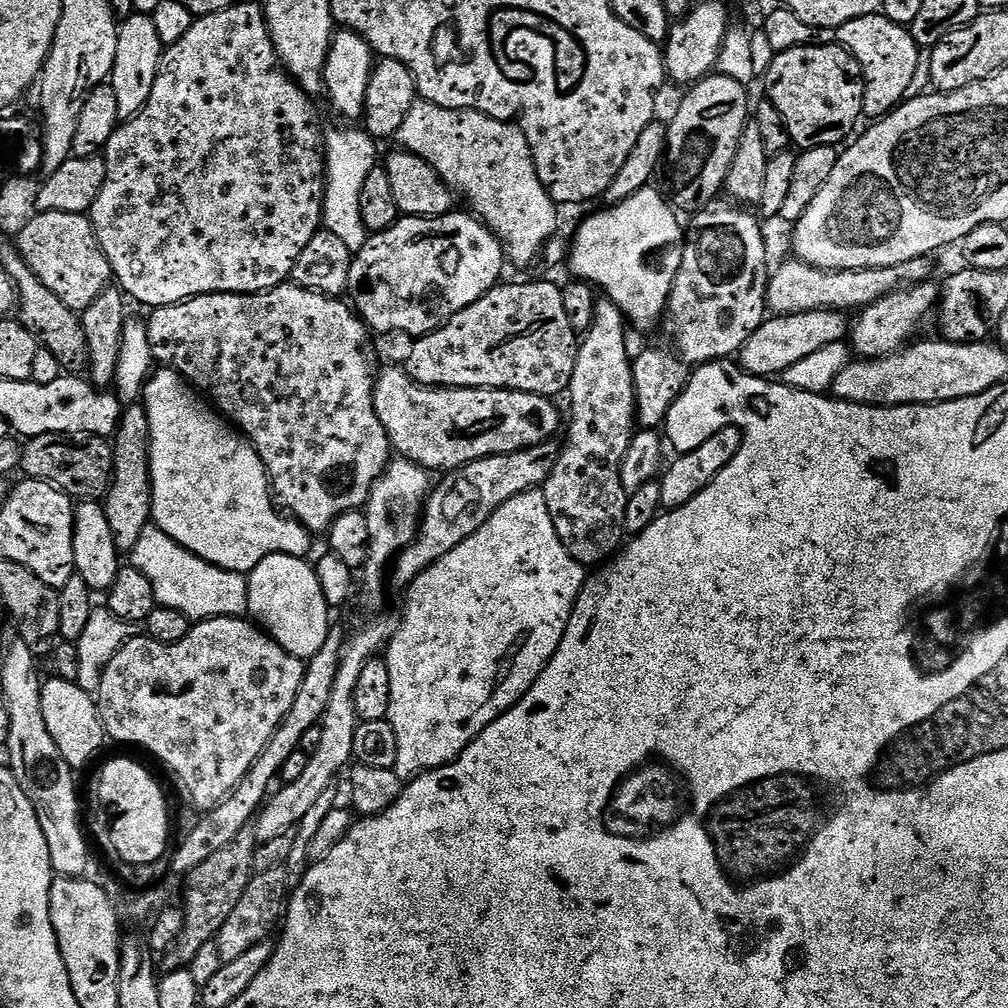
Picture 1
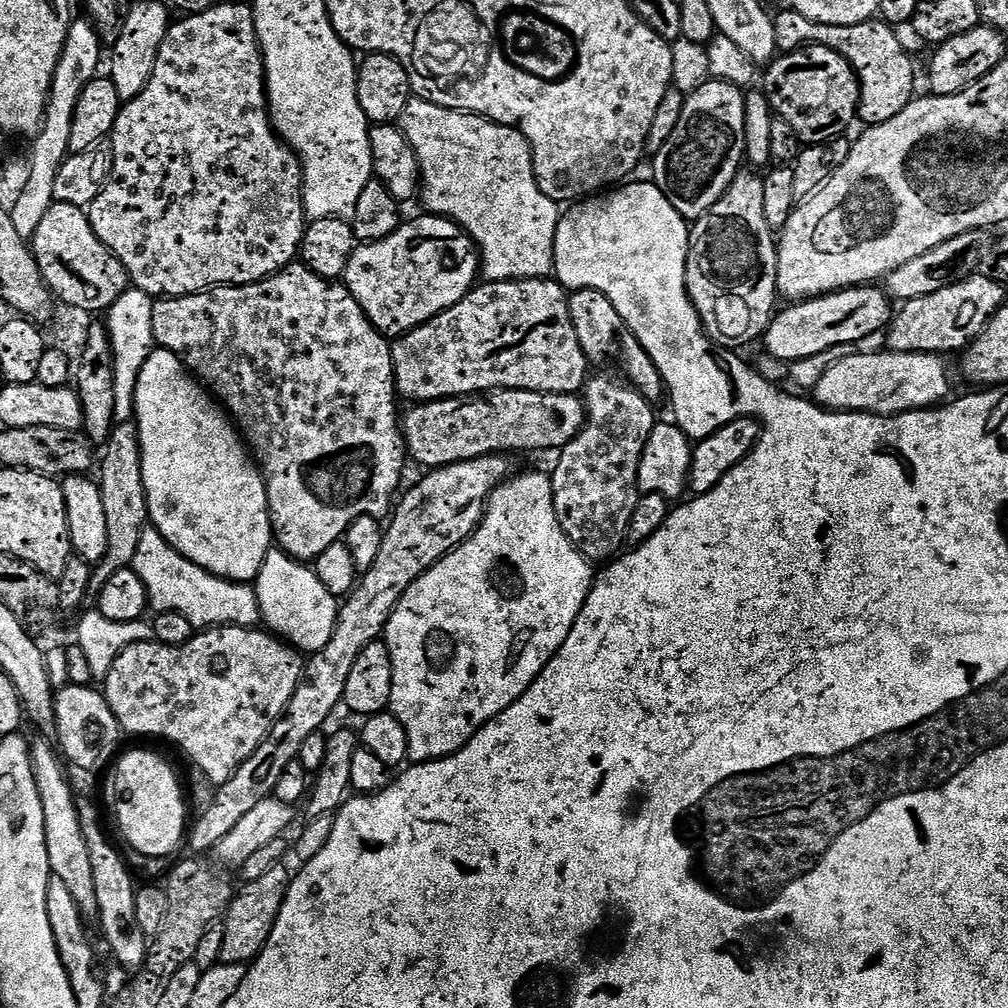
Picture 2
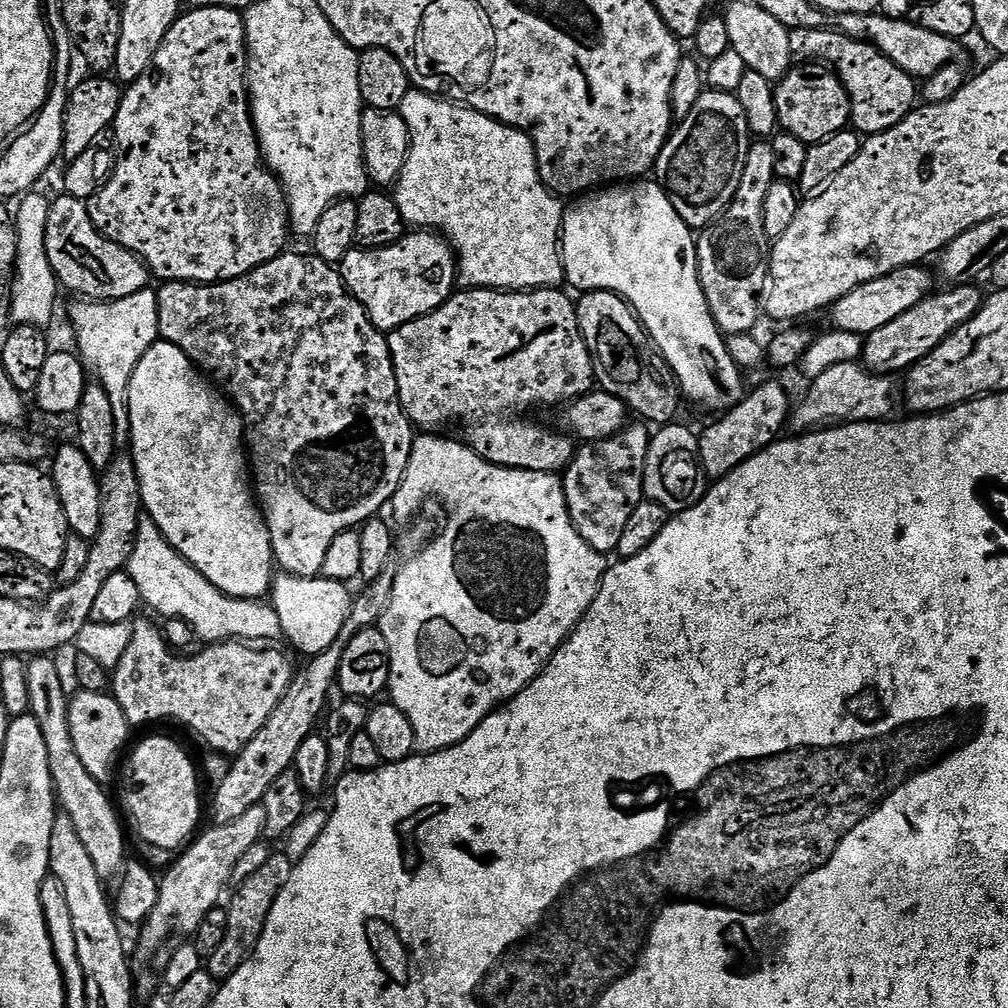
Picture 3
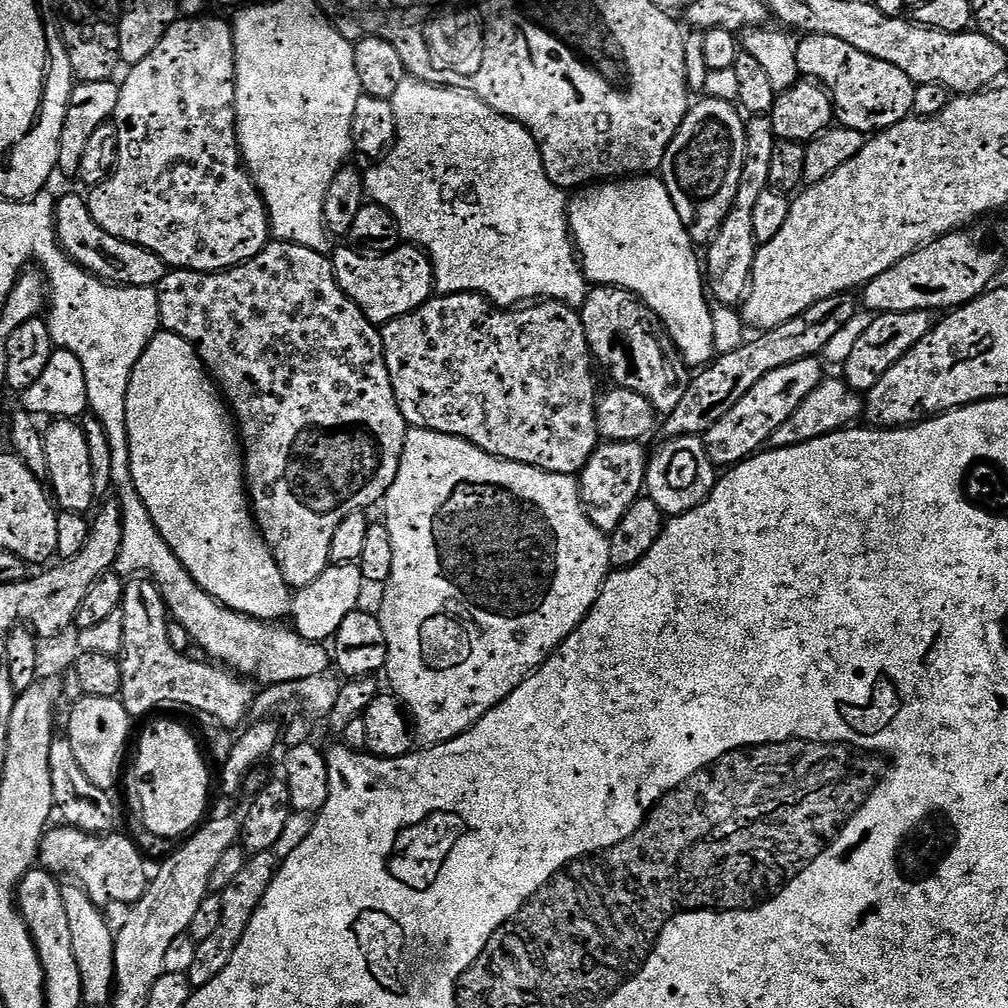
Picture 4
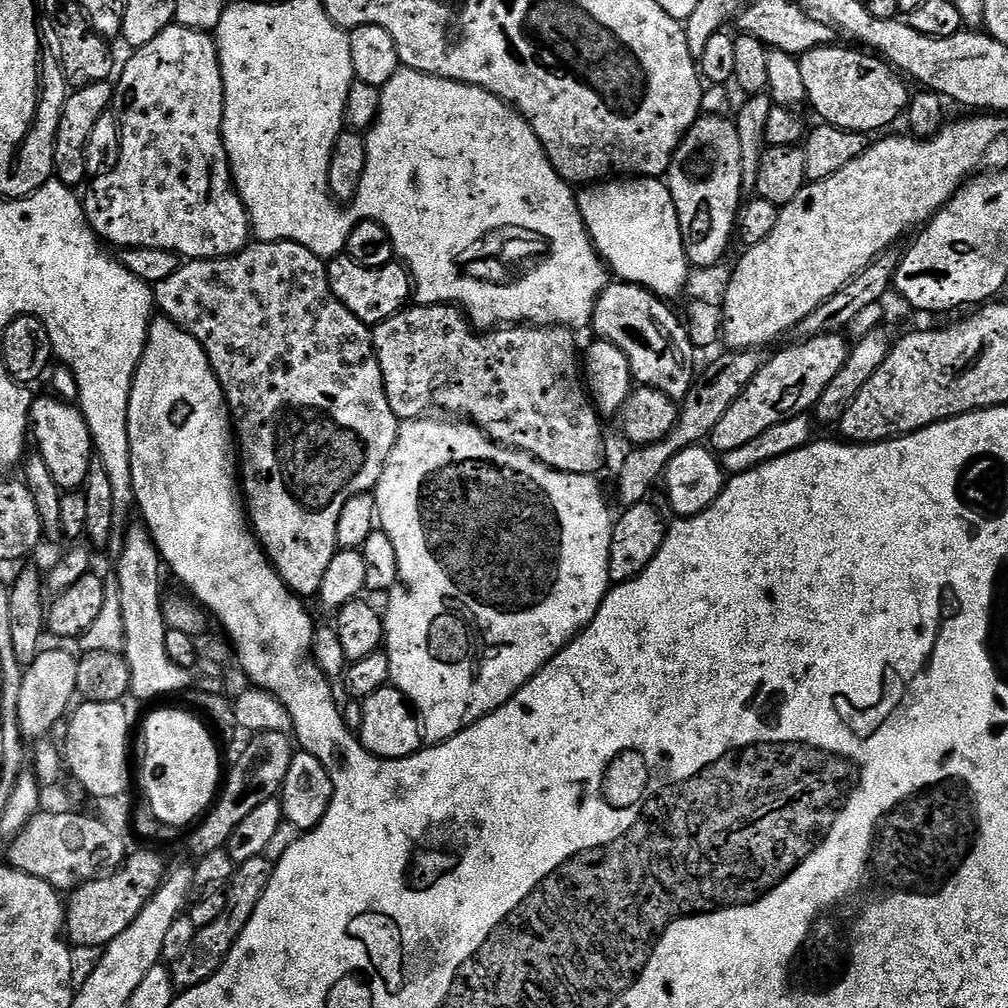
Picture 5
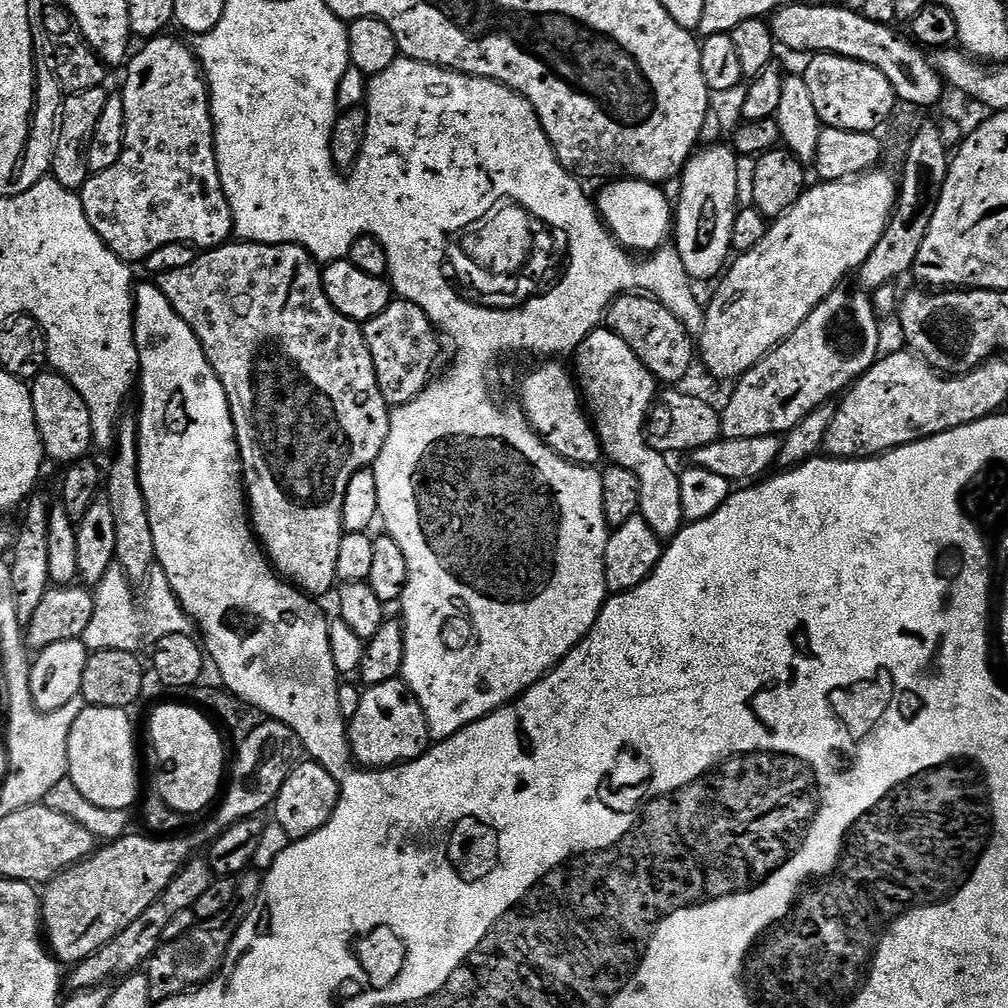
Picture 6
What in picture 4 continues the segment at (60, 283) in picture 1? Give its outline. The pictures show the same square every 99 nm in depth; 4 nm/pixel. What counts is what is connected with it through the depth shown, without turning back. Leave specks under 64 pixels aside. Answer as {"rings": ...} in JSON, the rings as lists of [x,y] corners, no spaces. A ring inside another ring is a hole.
{"rings":[[[83,195],[64,196],[56,200],[56,236],[60,239],[61,246],[64,247],[64,253],[78,267],[85,268],[90,275],[96,276],[100,280],[111,281],[114,277],[115,283],[121,286],[155,288],[156,285],[162,282],[162,278],[166,278],[166,274],[170,271],[167,262],[158,254],[125,240],[118,240],[114,243],[112,236],[106,234],[106,230],[102,230],[102,226],[98,226],[98,222],[94,222],[94,218],[88,212],[87,199]]]}

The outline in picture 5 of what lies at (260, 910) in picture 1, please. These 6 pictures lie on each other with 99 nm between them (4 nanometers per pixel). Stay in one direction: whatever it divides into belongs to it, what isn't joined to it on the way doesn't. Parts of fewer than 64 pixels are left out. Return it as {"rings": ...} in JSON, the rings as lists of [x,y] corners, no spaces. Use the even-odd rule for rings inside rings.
{"rings":[[[267,855],[250,858],[245,864],[239,865],[230,885],[230,903],[228,909],[218,918],[214,924],[197,931],[192,948],[181,960],[171,965],[172,983],[177,989],[187,990],[205,984],[214,973],[224,965],[224,959],[230,954],[230,950],[236,945],[236,939],[242,934],[244,927],[250,922],[262,894],[272,877],[274,864]]]}

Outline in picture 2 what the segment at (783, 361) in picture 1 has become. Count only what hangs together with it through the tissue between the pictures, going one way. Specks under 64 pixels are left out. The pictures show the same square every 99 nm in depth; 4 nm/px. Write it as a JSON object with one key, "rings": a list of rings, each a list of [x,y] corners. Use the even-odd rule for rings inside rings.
{"rings":[[[857,286],[854,288],[842,288],[839,292],[829,292],[826,296],[817,296],[810,300],[802,300],[791,306],[784,306],[773,315],[768,329],[764,331],[762,345],[776,360],[801,360],[802,358],[814,358],[814,354],[822,354],[831,348],[837,348],[843,344],[860,346],[863,340],[871,338],[875,332],[883,333],[887,329],[893,315],[894,304],[880,286]]]}

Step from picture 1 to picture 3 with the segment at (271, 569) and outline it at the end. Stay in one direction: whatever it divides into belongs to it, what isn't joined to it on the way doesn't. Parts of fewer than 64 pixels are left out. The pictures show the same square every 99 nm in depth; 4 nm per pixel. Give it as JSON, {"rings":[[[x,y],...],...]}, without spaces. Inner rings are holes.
{"rings":[[[280,574],[273,579],[272,587],[270,589],[270,603],[272,608],[278,614],[278,622],[282,622],[282,630],[284,631],[283,639],[285,641],[289,640],[294,647],[300,652],[305,652],[305,657],[311,658],[316,656],[320,652],[325,652],[326,649],[330,647],[331,644],[337,643],[340,639],[340,631],[342,626],[346,622],[346,618],[350,614],[352,609],[352,601],[354,599],[353,593],[348,593],[349,585],[342,580],[326,580],[323,578],[313,578],[311,576],[290,576],[287,574]]]}

